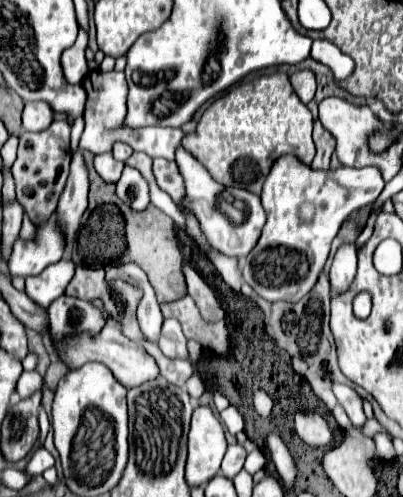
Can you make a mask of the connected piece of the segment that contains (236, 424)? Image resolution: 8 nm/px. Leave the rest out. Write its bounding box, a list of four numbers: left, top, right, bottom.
[221,406,244,436]

